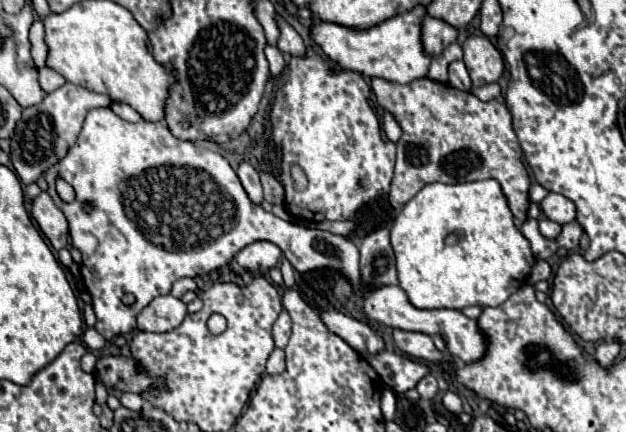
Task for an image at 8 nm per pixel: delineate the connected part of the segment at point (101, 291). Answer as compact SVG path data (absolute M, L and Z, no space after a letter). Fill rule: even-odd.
M109 107L91 109L75 145L57 165L53 165L53 169L45 173L45 179L49 183L49 195L53 203L65 213L69 221L73 247L77 247L83 255L81 275L91 295L93 311L97 315L95 329L105 339L113 339L117 335L127 335L135 331L137 313L151 299L167 295L177 279L205 275L213 269L227 265L235 257L235 253L239 253L245 245L251 245L255 241L269 241L283 251L287 261L299 273L309 273L315 269L339 271L351 283L353 293L361 299L367 317L393 329L423 331L427 335L439 333L443 335L449 353L465 363L477 361L485 355L485 335L477 329L475 319L465 317L457 309L417 309L411 305L407 293L399 285L381 285L381 287L363 285L359 271L359 249L353 243L353 239L321 229L309 229L299 223L283 221L273 213L263 211L259 205L253 205L239 177L235 175L225 157L199 143L173 137L169 127L163 123L153 123L145 119L141 119L139 123L127 123L119 119ZM59 177L65 179L75 189L73 203L63 203L57 197L55 179ZM83 203L89 203L91 209L85 211ZM125 293L135 295L133 305L123 305Z

